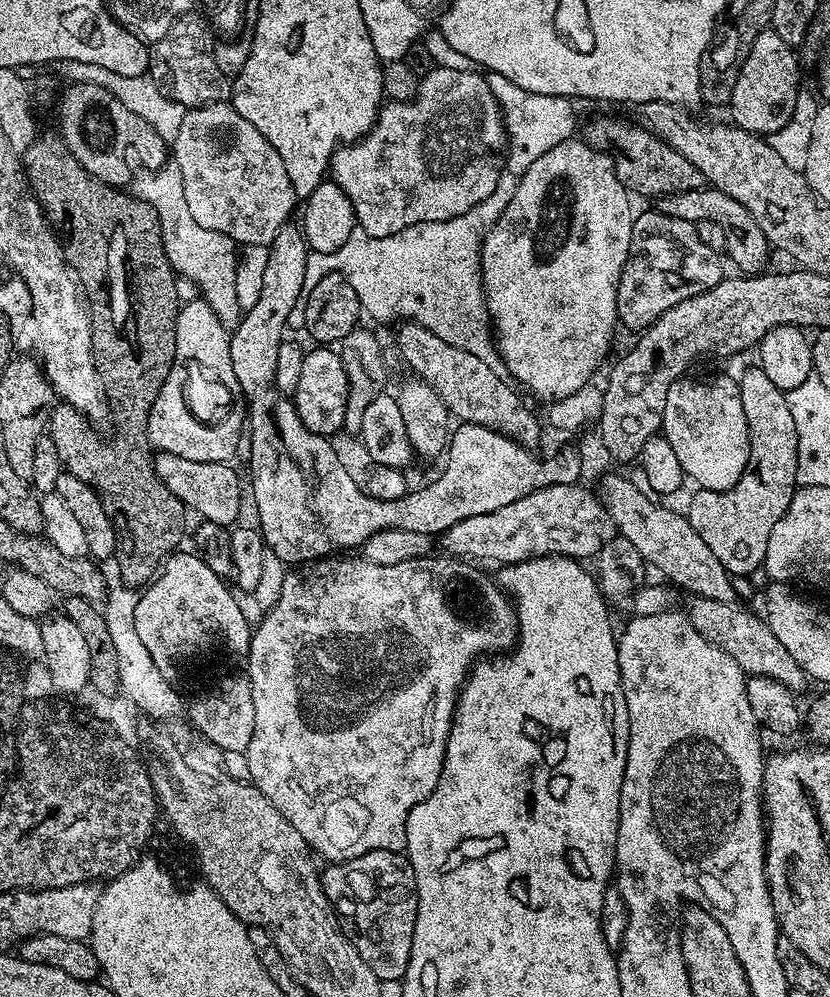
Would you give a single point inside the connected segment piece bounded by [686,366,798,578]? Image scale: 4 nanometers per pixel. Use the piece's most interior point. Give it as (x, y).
(736, 522)

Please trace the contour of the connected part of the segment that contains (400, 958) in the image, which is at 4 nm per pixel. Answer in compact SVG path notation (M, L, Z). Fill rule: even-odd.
M370 850L358 858L332 862L327 867L320 872L320 889L332 903L336 918L340 921L340 929L356 947L358 954L362 954L362 962L374 970L376 977L381 981L403 981L406 966L410 962L410 946L414 942L414 922L418 910L416 879L407 855L390 850Z

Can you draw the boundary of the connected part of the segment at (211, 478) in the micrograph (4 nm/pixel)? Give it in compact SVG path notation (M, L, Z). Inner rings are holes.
M156 452L153 455L153 464L155 473L162 479L162 484L178 497L187 509L193 513L198 512L201 519L224 527L229 527L236 522L234 520L242 504L242 486L231 463L190 462L169 452Z

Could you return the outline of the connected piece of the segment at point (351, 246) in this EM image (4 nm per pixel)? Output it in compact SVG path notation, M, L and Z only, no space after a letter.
M503 171L498 178L498 186L474 210L466 210L466 214L458 214L458 218L446 218L438 222L422 222L414 226L406 226L398 234L390 234L382 238L368 236L356 226L346 240L346 244L336 253L308 253L308 275L319 278L331 272L343 272L344 277L354 286L360 299L360 306L365 317L373 316L376 320L396 320L426 326L442 342L450 342L450 346L458 346L458 350L466 350L466 354L474 354L474 358L491 361L497 355L493 329L488 319L488 303L484 300L484 279L480 273L480 251L484 245L484 235L494 226L494 222L506 210L510 198L514 198L514 190L518 178L513 172Z

